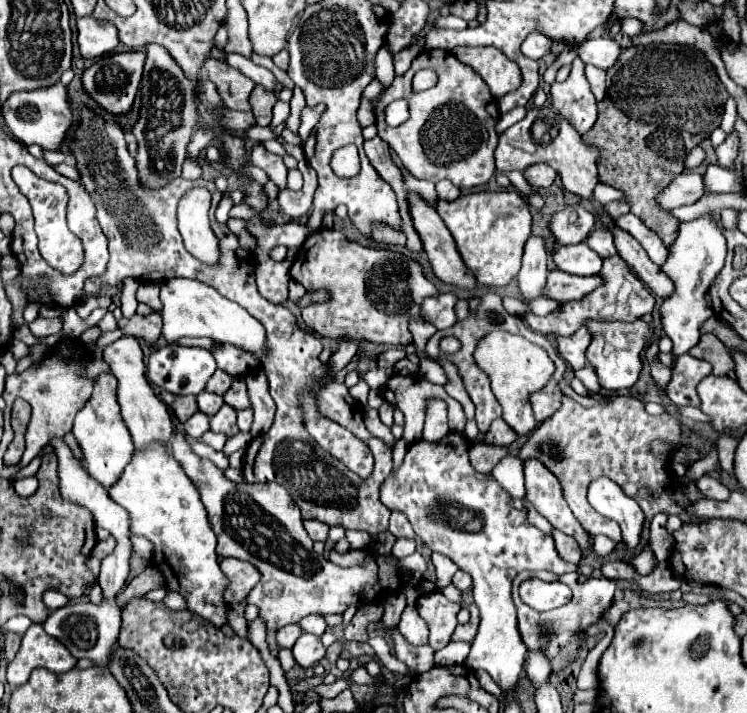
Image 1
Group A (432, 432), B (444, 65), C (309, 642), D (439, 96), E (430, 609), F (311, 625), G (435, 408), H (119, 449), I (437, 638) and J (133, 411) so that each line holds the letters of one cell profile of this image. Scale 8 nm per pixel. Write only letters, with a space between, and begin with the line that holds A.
A G
B D
C
E I
F
H
J

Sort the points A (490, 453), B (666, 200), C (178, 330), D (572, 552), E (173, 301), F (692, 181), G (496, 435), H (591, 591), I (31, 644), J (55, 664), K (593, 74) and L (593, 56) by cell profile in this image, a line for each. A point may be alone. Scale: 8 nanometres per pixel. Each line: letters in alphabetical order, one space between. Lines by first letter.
A
B F
C E
D
G
H
I J
K
L

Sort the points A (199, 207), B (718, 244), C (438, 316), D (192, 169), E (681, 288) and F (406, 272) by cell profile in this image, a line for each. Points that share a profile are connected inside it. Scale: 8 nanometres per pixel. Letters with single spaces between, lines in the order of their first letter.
A
B E
C
D
F

